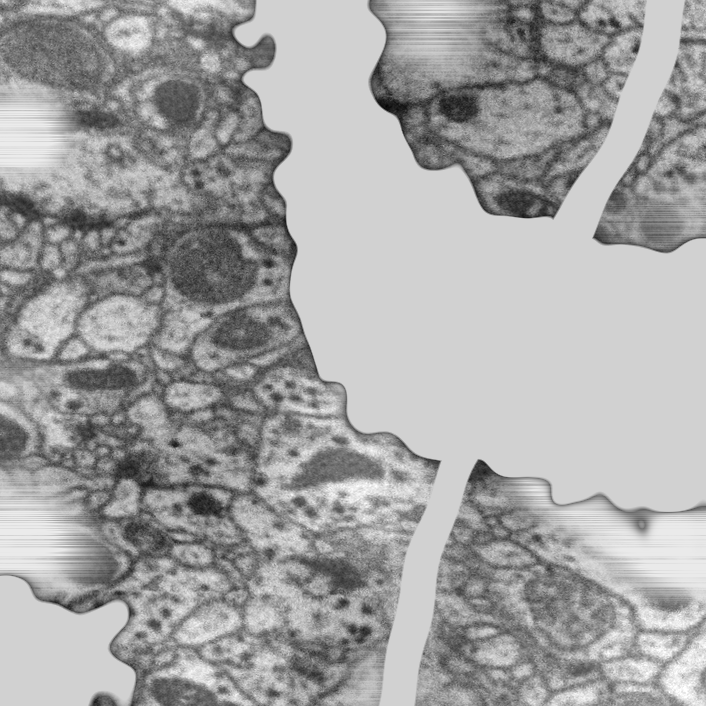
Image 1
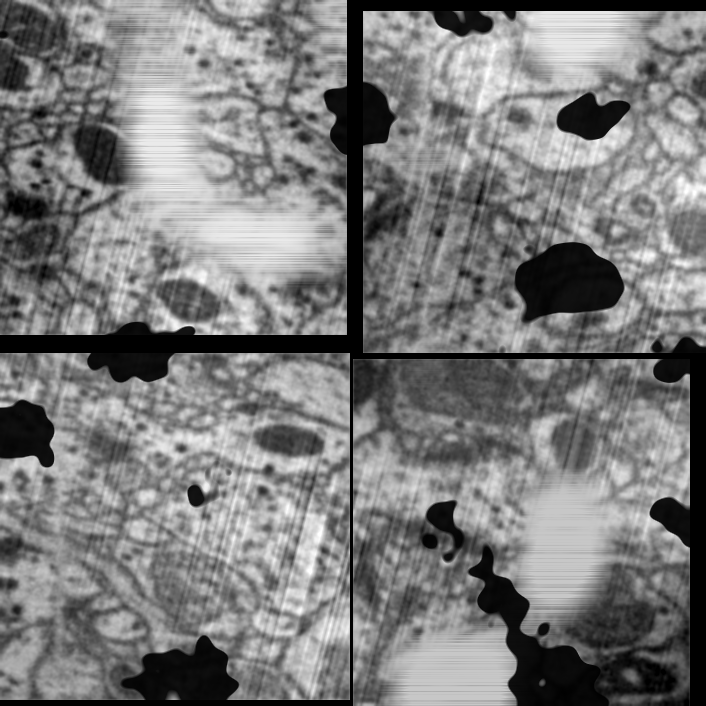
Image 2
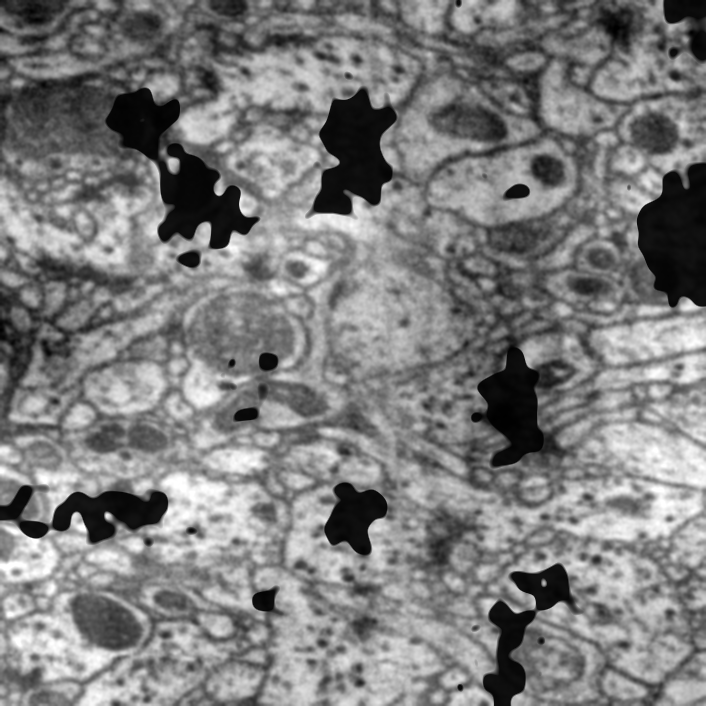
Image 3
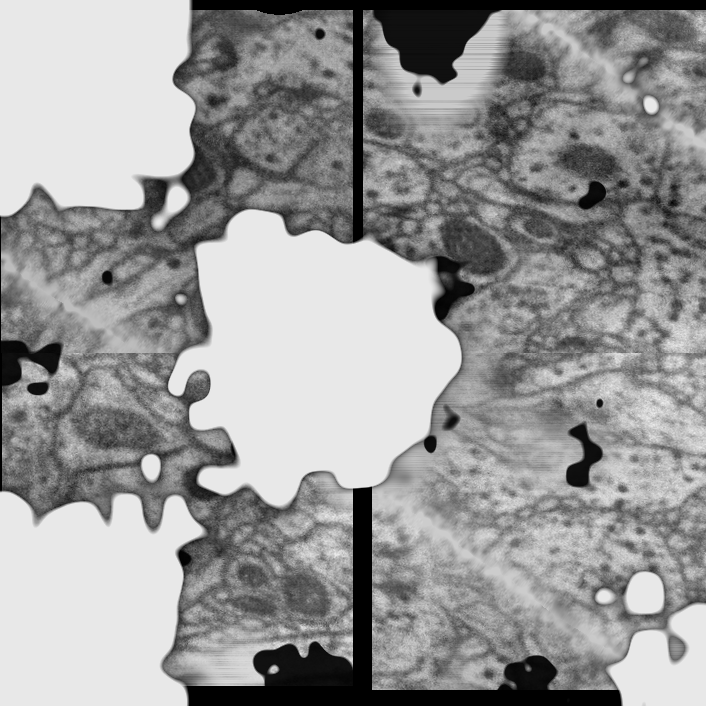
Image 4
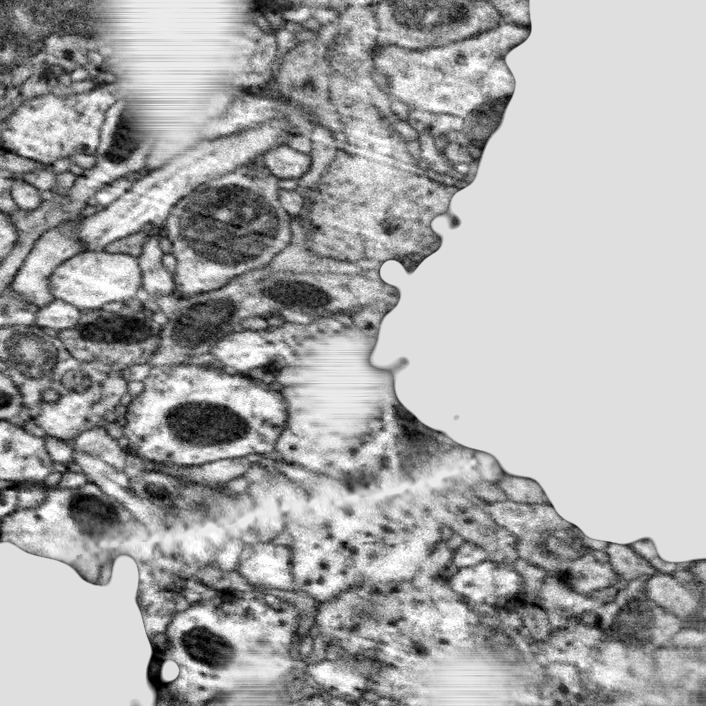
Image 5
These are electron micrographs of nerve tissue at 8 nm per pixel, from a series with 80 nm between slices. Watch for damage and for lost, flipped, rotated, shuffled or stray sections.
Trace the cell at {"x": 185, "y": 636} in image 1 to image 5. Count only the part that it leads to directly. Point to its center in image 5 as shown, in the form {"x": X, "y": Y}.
{"x": 267, "y": 565}

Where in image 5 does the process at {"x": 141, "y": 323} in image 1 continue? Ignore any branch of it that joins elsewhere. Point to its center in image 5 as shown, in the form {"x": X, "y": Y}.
{"x": 86, "y": 280}

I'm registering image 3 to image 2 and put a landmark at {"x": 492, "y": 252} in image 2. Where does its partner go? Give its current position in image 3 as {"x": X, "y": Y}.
{"x": 454, "y": 312}

